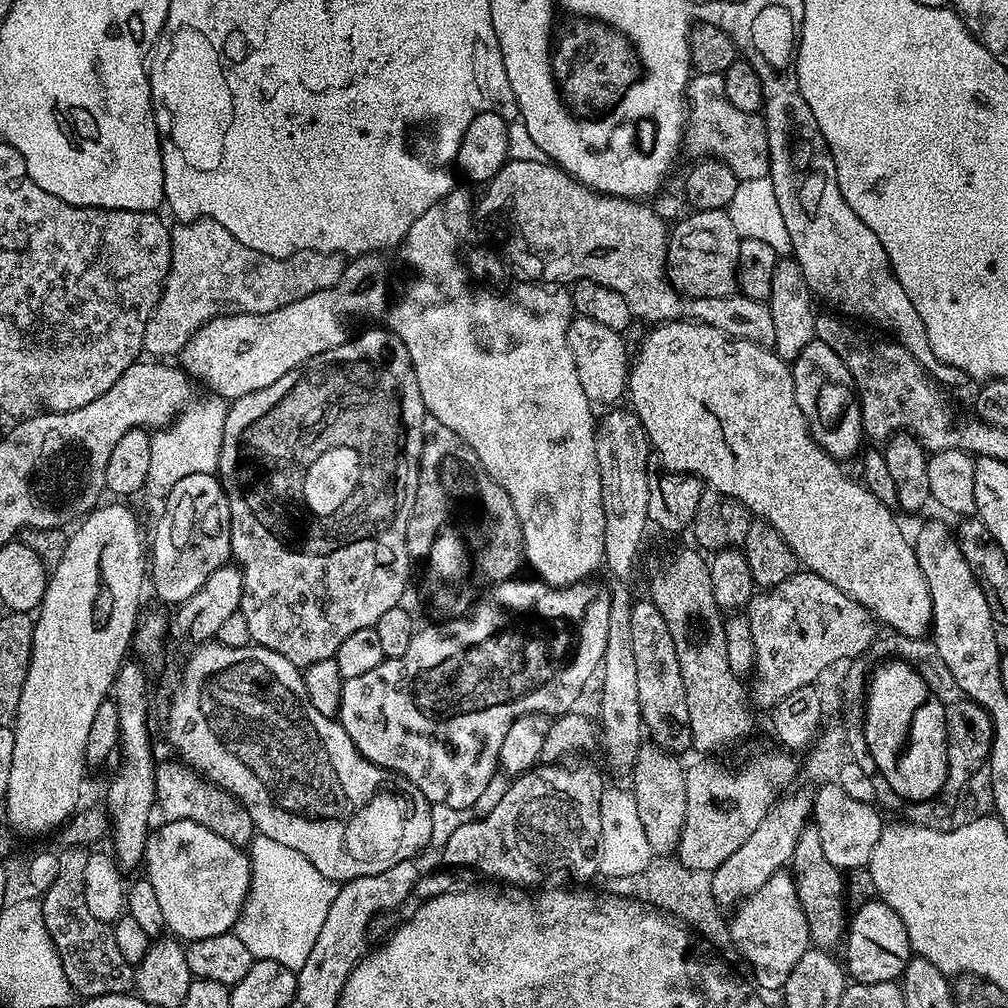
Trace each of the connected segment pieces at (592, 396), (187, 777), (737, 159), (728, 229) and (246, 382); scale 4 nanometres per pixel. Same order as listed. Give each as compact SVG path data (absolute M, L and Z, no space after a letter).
M573 315L569 323L568 346L570 352L574 354L574 366L578 374L578 382L582 382L582 390L586 390L586 398L592 401L593 405L608 404L604 406L616 406L625 399L628 392L628 374L630 371L630 348L624 345L624 336L615 332L607 326L602 326L599 322L594 322L592 318Z
M168 760L165 764L163 761L156 765L156 804L159 811L160 808L164 811L163 819L165 821L198 822L202 826L214 830L214 834L222 834L222 838L226 838L226 842L234 842L241 846L251 845L254 829L250 814L244 805L223 788L210 780L205 780L196 769L173 760Z
M693 75L688 81L683 147L692 158L715 158L730 166L740 181L764 180L769 175L768 125L760 112L743 112L718 94L715 76Z
M706 210L693 211L677 228L671 229L668 238L668 281L672 283L677 292L683 296L694 298L722 298L731 296L737 291L736 267L738 266L738 246L741 234L734 230L734 222L730 222L727 211Z
M374 252L351 257L345 263L344 275L337 284L329 288L320 288L314 294L306 298L298 298L273 312L262 314L236 312L235 314L221 314L215 316L213 320L207 320L193 336L189 336L186 346L178 353L179 363L193 381L201 380L212 391L209 393L215 394L225 402L237 400L246 394L254 394L254 390L266 390L266 386L274 386L274 382L278 382L282 374L302 366L302 362L326 350L334 350L334 346L342 346L352 339L361 326L379 321L376 319L379 316L381 319L387 313L390 305L388 264L382 257L383 255Z

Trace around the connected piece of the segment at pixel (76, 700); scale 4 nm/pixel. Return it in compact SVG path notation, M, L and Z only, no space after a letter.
M112 502L97 506L79 521L80 529L69 535L66 554L62 554L62 562L51 569L48 577L48 585L44 591L44 597L40 607L34 616L32 625L32 661L28 664L26 682L22 686L22 694L18 698L18 710L14 721L14 762L10 765L10 786L6 790L6 798L2 802L2 808L8 811L7 827L13 833L24 836L44 836L47 832L63 829L64 825L72 819L74 813L81 807L80 791L84 788L84 768L86 769L86 738L90 738L90 725L98 706L109 699L113 691L116 675L123 666L126 657L129 655L128 647L131 649L134 644L134 637L141 619L140 599L146 592L146 536L140 533L140 520L127 508L127 503Z

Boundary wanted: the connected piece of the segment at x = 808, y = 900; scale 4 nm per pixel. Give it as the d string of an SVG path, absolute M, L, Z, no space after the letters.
M809 822L802 830L798 846L794 846L790 871L796 882L796 893L802 906L802 914L806 914L809 941L815 947L825 950L836 950L839 944L841 947L846 936L844 876L841 869L835 868L826 859L826 853L822 850L822 838L818 835L815 823Z

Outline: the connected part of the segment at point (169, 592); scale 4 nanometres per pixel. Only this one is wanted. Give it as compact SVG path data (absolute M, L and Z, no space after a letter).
M213 473L190 474L182 478L170 490L170 494L163 501L164 513L156 524L156 533L150 536L150 588L156 591L160 600L165 600L171 606L179 606L191 596L218 570L223 564L229 563L232 547L230 546L230 506L228 495L224 492L224 485Z

